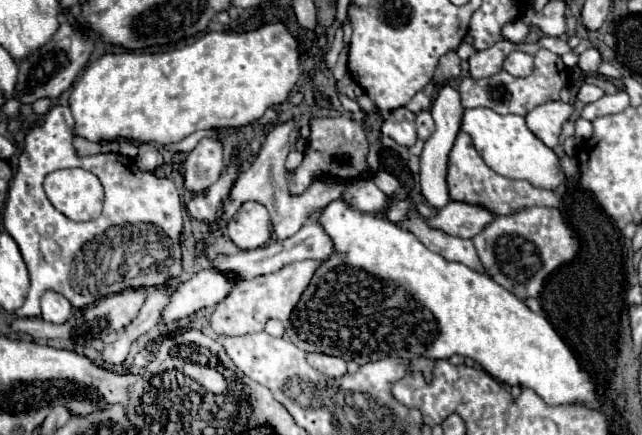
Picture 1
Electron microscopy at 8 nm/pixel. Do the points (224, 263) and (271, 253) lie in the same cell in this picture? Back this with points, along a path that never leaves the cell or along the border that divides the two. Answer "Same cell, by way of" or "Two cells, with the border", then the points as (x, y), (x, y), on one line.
Same cell, by way of (248, 259)

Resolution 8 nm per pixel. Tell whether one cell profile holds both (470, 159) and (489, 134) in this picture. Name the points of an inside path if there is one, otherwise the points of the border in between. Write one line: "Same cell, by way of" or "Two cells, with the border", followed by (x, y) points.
Two cells, with the border (461, 131), (470, 135), (474, 148), (476, 148), (482, 160), (494, 172), (512, 180), (527, 180), (538, 188), (548, 189)

